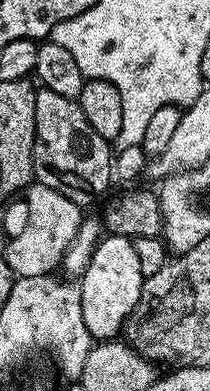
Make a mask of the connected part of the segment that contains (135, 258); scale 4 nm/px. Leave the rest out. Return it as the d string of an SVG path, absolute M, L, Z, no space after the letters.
M106 233L93 249L93 259L87 268L79 275L82 288L83 319L93 340L113 340L125 329L125 322L131 316L135 304L139 304L141 289L146 276L139 268L139 255L135 252L133 239L118 234Z

